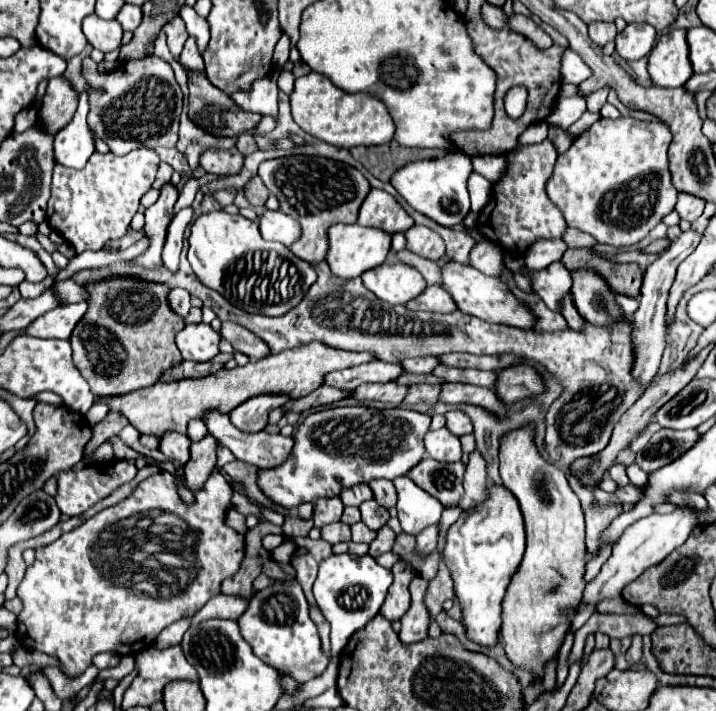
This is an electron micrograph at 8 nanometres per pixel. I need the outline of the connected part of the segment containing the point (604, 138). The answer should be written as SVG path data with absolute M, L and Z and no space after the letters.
M629 117L597 119L581 137L573 141L567 153L557 157L547 193L551 201L563 211L567 225L593 235L599 243L613 247L629 247L639 243L677 203L677 191L671 187L671 173L667 173L667 147L671 131L659 121L637 121Z

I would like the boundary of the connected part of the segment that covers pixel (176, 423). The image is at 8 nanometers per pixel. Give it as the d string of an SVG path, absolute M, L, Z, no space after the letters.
M315 341L315 343L293 347L275 355L267 355L259 361L249 361L247 365L235 367L233 371L219 369L217 373L207 377L183 379L177 383L155 383L151 387L131 391L121 397L101 399L101 401L109 403L113 411L123 413L139 433L163 437L167 431L187 433L187 423L191 419L205 419L205 413L209 411L231 413L237 405L245 403L247 399L255 395L287 395L291 399L305 397L307 393L323 385L325 375L339 369L369 363L373 359L375 355L371 355L369 351L363 351L363 353L343 351L343 349L333 349L329 345Z

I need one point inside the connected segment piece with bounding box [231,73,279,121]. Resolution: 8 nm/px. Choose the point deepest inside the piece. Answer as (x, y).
(262, 98)

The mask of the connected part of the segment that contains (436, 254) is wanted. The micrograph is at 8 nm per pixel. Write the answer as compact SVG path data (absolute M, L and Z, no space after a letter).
M413 225L407 233L407 249L419 257L439 261L445 255L443 239L423 225Z

